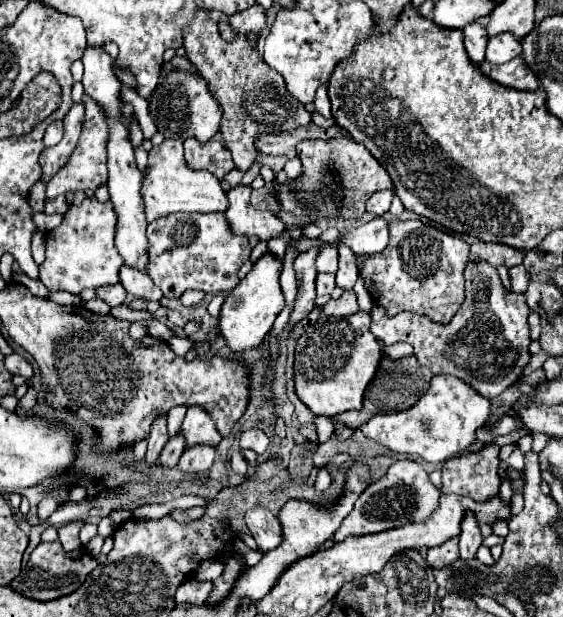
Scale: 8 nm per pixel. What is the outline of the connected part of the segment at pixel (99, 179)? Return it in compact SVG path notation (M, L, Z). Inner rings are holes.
M83 96L83 102L85 102L87 118L85 118L85 126L81 130L81 138L79 138L71 158L65 162L65 166L49 180L47 198L55 198L55 196L61 196L61 194L67 194L67 192L77 192L77 190L87 190L87 188L95 190L107 178L107 166L105 166L107 130L105 130L105 120L101 118L101 110L97 110L97 104L89 96Z

